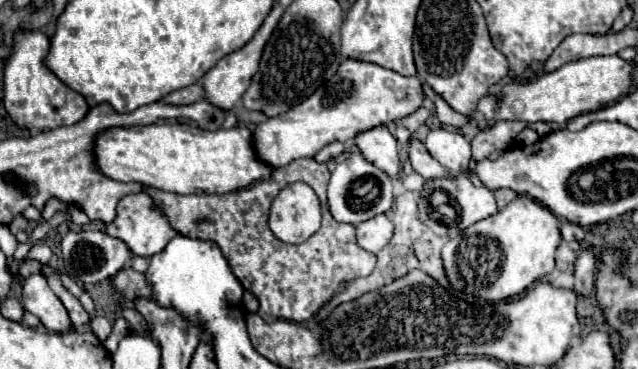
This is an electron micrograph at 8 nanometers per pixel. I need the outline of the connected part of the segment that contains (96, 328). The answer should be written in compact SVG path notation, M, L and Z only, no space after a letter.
M95 316L95 318L91 320L91 330L93 330L93 332L95 332L95 336L103 342L103 340L111 334L111 324L109 324L105 318Z

